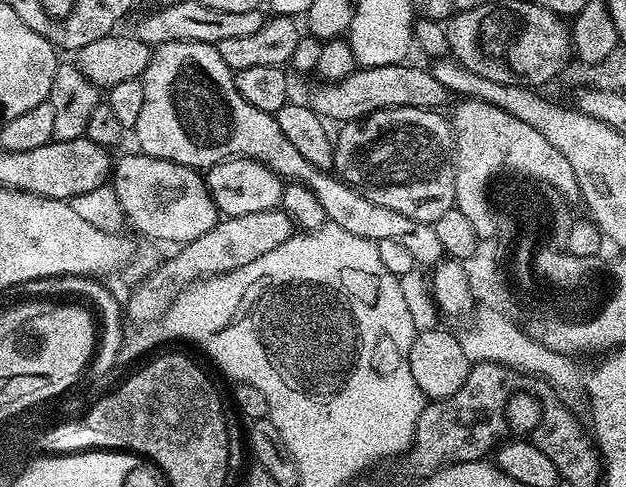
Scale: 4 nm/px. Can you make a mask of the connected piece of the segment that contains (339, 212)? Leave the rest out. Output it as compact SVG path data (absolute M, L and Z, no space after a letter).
M172 42L156 47L140 80L143 84L143 109L135 127L136 149L140 153L171 160L194 168L208 168L228 158L254 158L283 180L301 182L319 196L326 219L332 225L363 236L363 240L395 240L404 244L418 267L432 268L446 257L443 243L428 222L411 220L403 212L383 208L375 200L367 200L354 186L347 185L328 170L316 170L279 132L276 117L259 112L255 104L247 104L235 88L234 71L223 64L212 42Z

